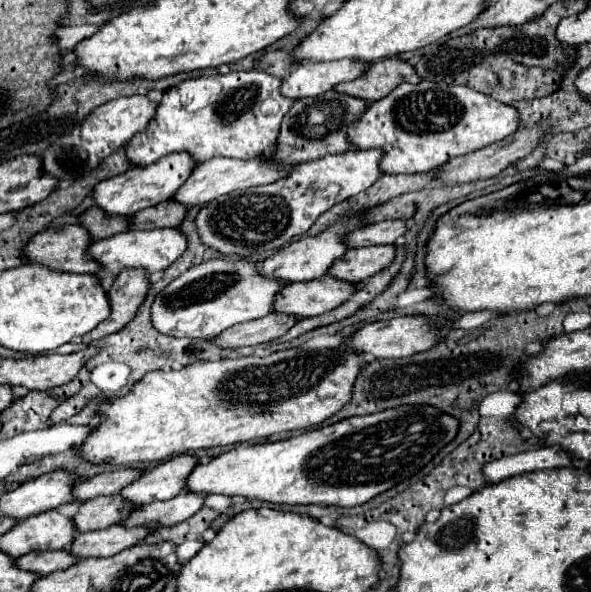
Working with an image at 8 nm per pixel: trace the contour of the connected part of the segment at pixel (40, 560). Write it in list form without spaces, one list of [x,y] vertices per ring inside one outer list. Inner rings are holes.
[[[37,551],[37,553],[27,553],[25,557],[17,559],[17,565],[21,569],[29,569],[35,571],[39,575],[49,575],[53,571],[61,571],[61,569],[69,569],[71,565],[75,565],[79,559],[71,553],[71,551]]]

